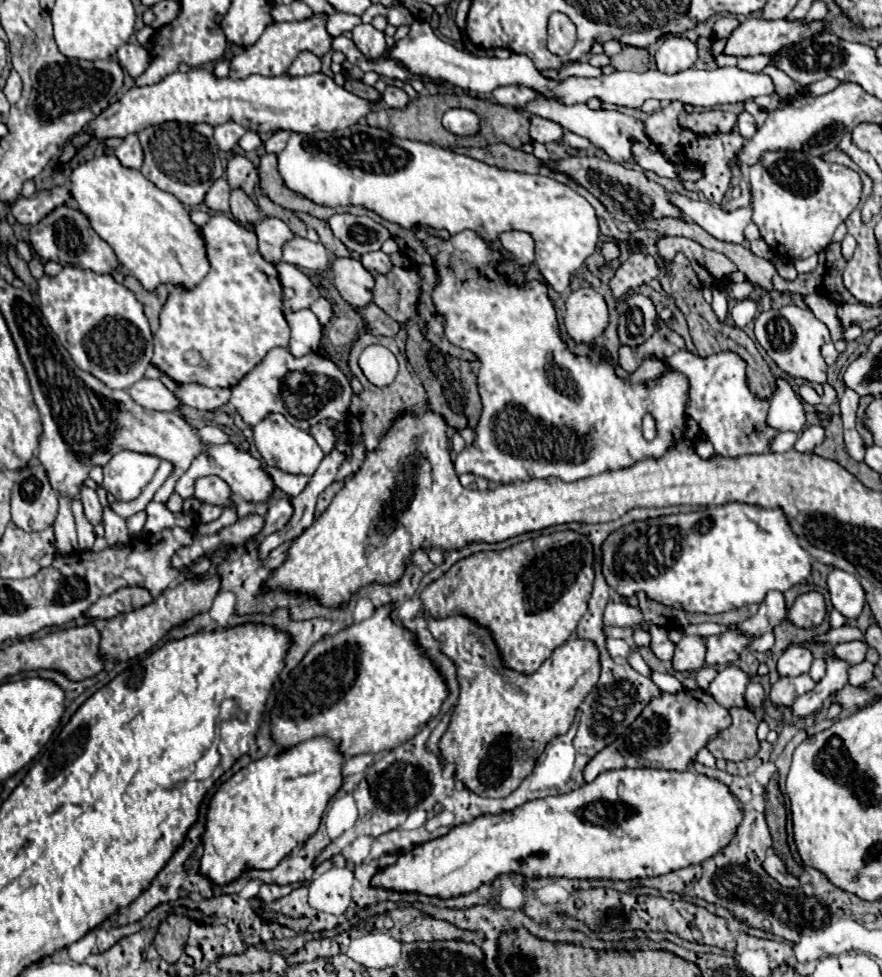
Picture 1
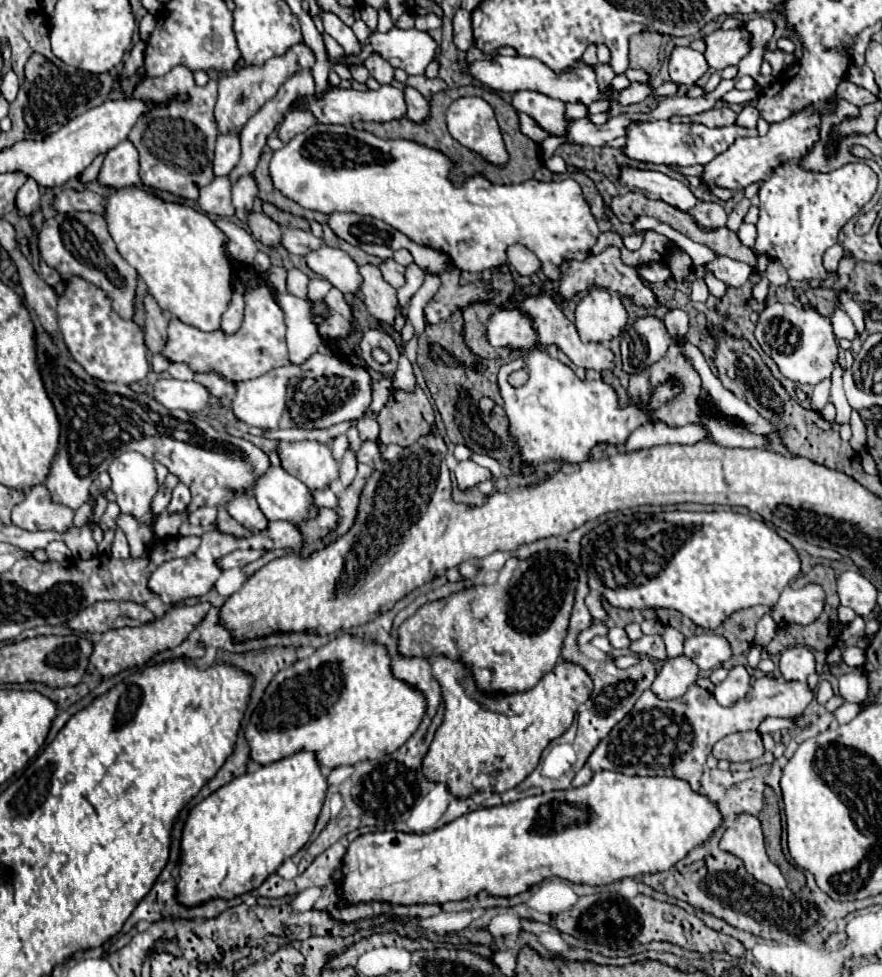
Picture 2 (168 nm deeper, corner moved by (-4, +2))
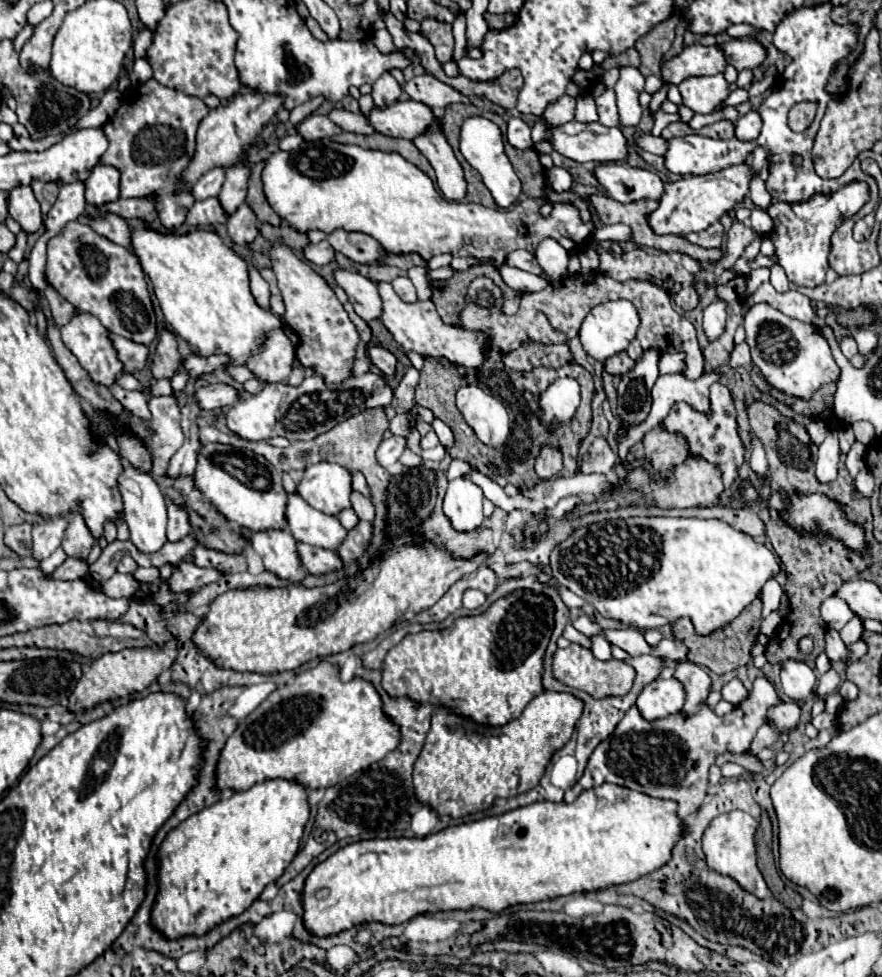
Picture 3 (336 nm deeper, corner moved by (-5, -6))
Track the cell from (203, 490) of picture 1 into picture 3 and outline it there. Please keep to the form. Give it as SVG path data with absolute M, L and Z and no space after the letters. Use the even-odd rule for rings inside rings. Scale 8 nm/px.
M241 529L241 533L249 539L251 547L263 559L263 565L267 571L291 583L299 583L305 579L307 571L299 559L297 541L291 533L287 531L251 533L249 529Z

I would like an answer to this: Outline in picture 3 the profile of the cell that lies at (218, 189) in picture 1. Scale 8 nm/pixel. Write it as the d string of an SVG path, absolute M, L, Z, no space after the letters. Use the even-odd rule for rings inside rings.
M215 197L205 199L205 201L197 201L197 203L189 209L187 219L185 219L185 223L191 225L191 227L225 223L225 221L227 221L227 215L225 215L225 211L221 209L221 205L219 205L219 201L217 201Z

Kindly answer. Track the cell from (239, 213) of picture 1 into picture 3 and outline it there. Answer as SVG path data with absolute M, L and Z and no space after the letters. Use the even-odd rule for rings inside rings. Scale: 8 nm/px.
M273 243L271 261L285 303L285 313L281 317L283 331L295 347L295 357L303 367L313 367L325 383L343 383L351 377L355 347L359 343L359 333L351 323L347 311L335 297L333 289L327 285L327 281L307 263L303 263L289 247Z

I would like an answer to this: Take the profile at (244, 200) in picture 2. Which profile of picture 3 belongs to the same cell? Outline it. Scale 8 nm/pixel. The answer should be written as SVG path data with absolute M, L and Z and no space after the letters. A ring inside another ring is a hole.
M245 203L229 217L227 221L227 233L233 243L237 245L249 245L257 235L257 219L253 219L253 211L245 207Z

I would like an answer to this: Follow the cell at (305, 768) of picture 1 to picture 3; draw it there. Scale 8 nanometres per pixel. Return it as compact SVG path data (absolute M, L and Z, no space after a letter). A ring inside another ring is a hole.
M273 779L253 785L247 791L233 793L229 799L221 799L215 805L181 821L159 845L159 875L157 897L151 909L151 925L167 939L179 939L183 935L201 937L215 925L241 915L261 891L273 883L299 851L299 839L303 837L305 823L309 819L309 803L305 787L295 781Z

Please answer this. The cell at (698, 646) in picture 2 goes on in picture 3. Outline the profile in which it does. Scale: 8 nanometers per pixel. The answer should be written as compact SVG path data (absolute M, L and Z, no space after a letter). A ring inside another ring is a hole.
M679 661L673 677L677 681L681 681L681 685L685 689L685 703L679 711L679 715L691 717L691 715L699 713L711 691L711 679L709 679L707 671L703 671L699 665L695 665L691 661Z

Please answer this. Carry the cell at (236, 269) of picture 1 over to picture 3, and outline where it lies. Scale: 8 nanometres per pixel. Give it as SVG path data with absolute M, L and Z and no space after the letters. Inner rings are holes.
M277 329L267 335L265 349L253 355L247 367L259 379L267 383L277 383L277 381L287 381L293 359L295 359L295 351L293 345L289 343L289 337L283 333L283 329Z

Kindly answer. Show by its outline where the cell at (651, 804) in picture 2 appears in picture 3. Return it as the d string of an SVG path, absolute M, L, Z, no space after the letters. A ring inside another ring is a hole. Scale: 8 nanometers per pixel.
M603 783L601 787L583 791L573 803L539 801L503 815L447 827L421 839L401 837L357 841L315 865L305 879L301 893L303 925L309 933L327 937L359 923L379 921L385 925L399 925L421 913L471 907L499 913L507 909L507 905L537 903L561 895L607 889L663 867L669 861L673 843L677 843L677 835L681 835L681 827L677 803L653 799L613 783Z

